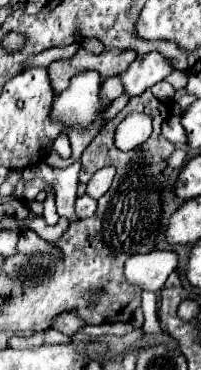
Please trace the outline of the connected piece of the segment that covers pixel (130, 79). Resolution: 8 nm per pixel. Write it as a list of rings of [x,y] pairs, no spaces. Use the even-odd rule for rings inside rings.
[[[151,52],[145,56],[139,56],[131,62],[131,66],[121,74],[123,92],[133,98],[141,96],[145,90],[149,90],[153,84],[161,82],[167,74],[171,74],[171,62],[163,58],[159,52]]]

